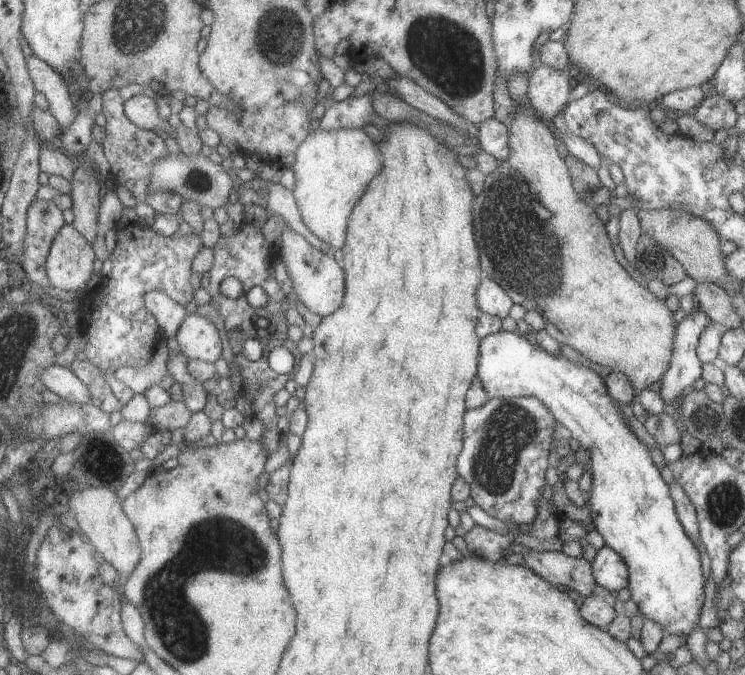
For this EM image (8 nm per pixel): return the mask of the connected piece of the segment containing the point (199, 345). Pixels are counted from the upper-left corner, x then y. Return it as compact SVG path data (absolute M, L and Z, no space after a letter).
M197 312L188 314L183 320L177 341L183 353L191 360L201 360L215 364L223 355L223 340L213 322L199 316Z

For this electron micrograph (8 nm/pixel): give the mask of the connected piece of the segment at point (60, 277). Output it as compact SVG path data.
M66 224L53 242L53 248L47 260L47 273L55 288L64 291L83 290L84 288L87 291L91 286L91 277L96 274L96 271L93 270L95 260L97 256L88 239L73 224Z

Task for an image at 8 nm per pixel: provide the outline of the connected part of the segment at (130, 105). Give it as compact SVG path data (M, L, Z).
M144 95L133 96L125 102L126 116L146 130L166 129L169 122L159 116L159 106L153 97Z

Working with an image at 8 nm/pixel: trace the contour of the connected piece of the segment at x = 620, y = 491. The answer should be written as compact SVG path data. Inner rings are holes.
M498 331L489 334L488 337L480 337L479 345L479 366L476 368L476 378L481 380L481 386L483 386L484 392L487 394L487 399L491 398L512 398L512 397L531 397L537 398L551 414L551 418L557 424L560 424L563 434L568 439L574 439L579 442L579 447L587 448L589 450L589 470L591 470L591 489L589 491L587 502L589 502L589 508L591 510L592 524L595 526L596 532L603 538L604 545L611 548L614 552L617 552L629 572L627 590L631 593L630 600L633 600L637 604L637 610L641 612L641 618L649 618L651 622L655 622L657 626L661 626L664 634L675 634L675 636L683 636L687 638L693 628L698 626L699 614L705 600L705 592L703 592L703 572L701 572L700 558L696 546L693 546L693 542L689 540L689 536L685 534L685 530L681 527L679 520L675 513L675 506L673 500L671 500L671 494L669 494L669 486L665 484L655 464L652 462L649 449L641 444L635 437L633 432L629 429L625 422L624 415L619 411L619 404L607 394L605 390L605 384L603 384L603 378L599 377L593 370L589 369L587 363L577 364L569 361L563 356L553 356L549 352L545 352L543 348L535 346L527 342L525 338L521 337L517 331Z

